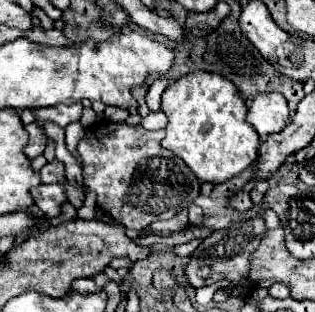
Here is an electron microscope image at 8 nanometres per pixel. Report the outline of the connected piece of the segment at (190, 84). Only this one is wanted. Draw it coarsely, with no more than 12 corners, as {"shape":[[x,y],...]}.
{"shape":[[219,74],[163,92],[161,146],[201,182],[259,158],[247,106]]}

